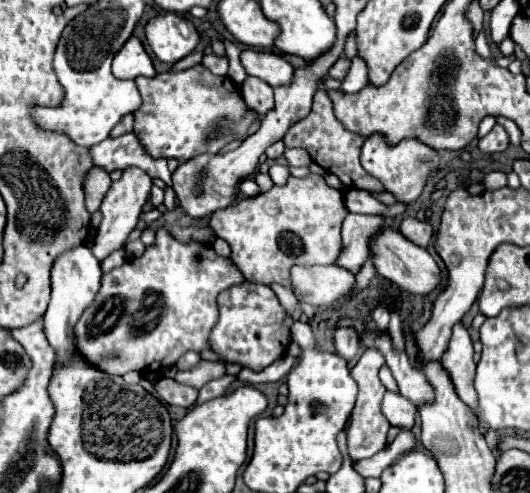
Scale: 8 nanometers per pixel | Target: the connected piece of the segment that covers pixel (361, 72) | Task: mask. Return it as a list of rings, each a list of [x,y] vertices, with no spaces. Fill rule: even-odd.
[[[360,56],[352,58],[352,68],[350,74],[344,78],[342,90],[344,92],[358,92],[368,84],[368,64]]]

